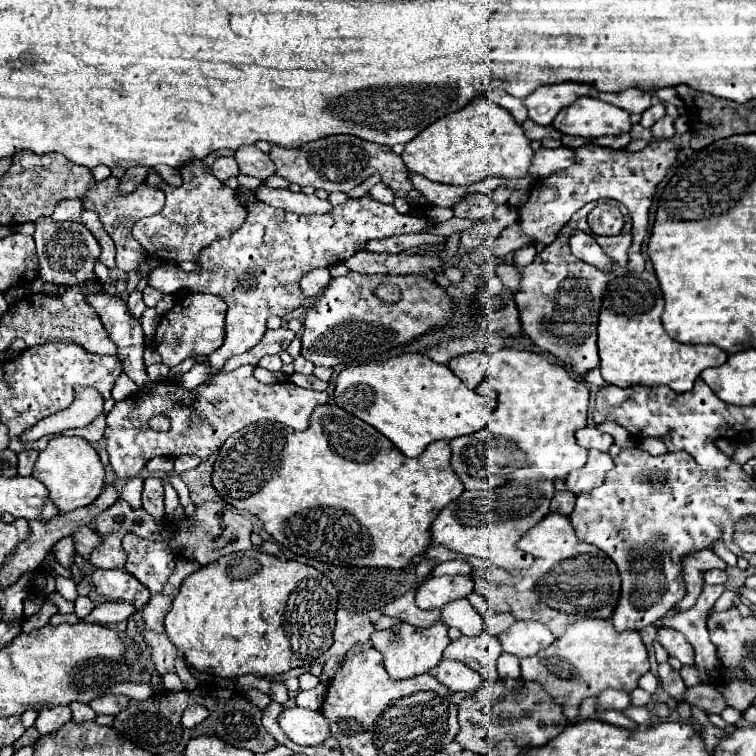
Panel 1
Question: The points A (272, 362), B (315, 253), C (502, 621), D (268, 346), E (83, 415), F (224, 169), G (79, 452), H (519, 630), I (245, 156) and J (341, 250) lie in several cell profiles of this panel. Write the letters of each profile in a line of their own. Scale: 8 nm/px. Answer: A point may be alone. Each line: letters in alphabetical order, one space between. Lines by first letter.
A
B J
C
D
E
F
G
H
I

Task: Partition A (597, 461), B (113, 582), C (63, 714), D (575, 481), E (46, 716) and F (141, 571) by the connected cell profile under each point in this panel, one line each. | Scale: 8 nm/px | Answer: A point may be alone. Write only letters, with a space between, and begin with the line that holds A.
A D
B
C E
F

